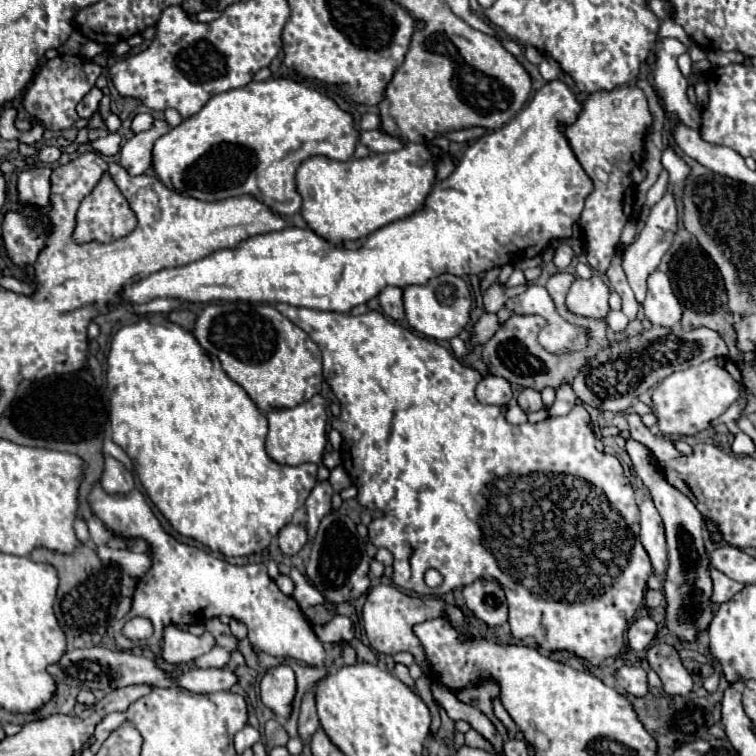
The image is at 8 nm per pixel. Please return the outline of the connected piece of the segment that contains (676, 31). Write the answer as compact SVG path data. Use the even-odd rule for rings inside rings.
M661 19L657 39L667 39L667 37L675 37L679 41L689 41L689 35L673 19Z

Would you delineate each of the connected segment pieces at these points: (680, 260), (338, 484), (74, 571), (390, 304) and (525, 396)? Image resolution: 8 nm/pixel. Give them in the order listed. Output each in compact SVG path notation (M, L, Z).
M691 237L687 243L681 245L681 249L673 255L669 263L669 279L673 285L673 291L681 303L683 309L683 319L681 327L683 329L697 329L697 327L709 327L721 333L725 341L729 341L729 359L737 365L743 363L743 353L733 345L735 329L733 329L733 315L727 307L727 293L725 293L725 283L723 277L709 257L709 253Z
M343 466L334 468L330 472L328 480L336 492L340 492L352 484L351 479Z
M77 545L77 549L69 555L49 551L49 549L35 549L31 557L39 563L51 563L59 573L59 589L55 599L55 615L59 619L61 629L69 637L77 637L83 633L99 633L103 635L109 627L109 621L115 615L115 607L121 601L119 585L121 585L121 569L117 565L107 565L101 561L89 545Z
M385 287L379 293L379 305L385 315L393 317L395 321L401 321L405 317L403 313L403 291L399 287Z
M523 389L517 397L517 403L519 407L525 411L525 413L533 413L533 411L539 411L543 409L543 403L541 403L541 395L539 391L535 389Z

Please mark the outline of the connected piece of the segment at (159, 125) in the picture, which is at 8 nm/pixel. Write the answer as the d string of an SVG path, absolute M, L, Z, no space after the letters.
M157 119L153 123L153 129L135 133L119 151L121 159L119 165L129 173L129 175L141 175L151 167L151 149L153 143L169 131L169 125L165 119Z

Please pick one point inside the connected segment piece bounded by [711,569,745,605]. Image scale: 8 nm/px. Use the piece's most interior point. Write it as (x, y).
(724, 588)

